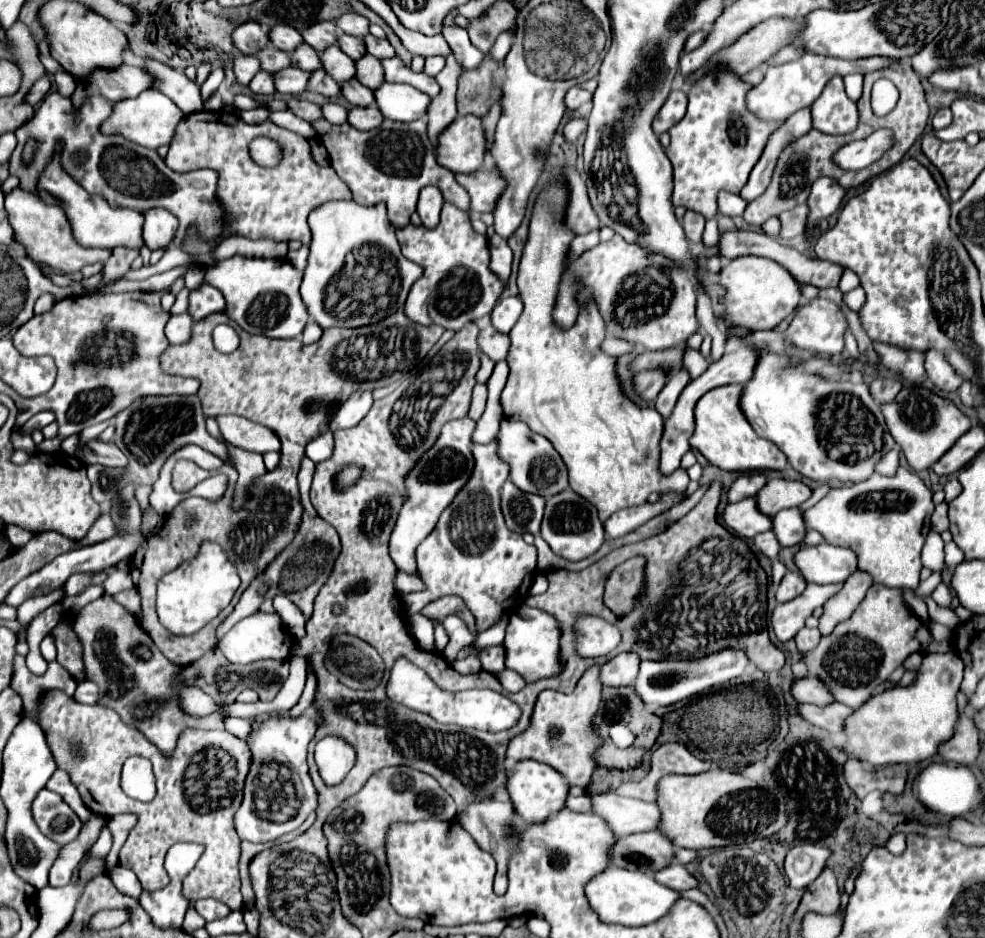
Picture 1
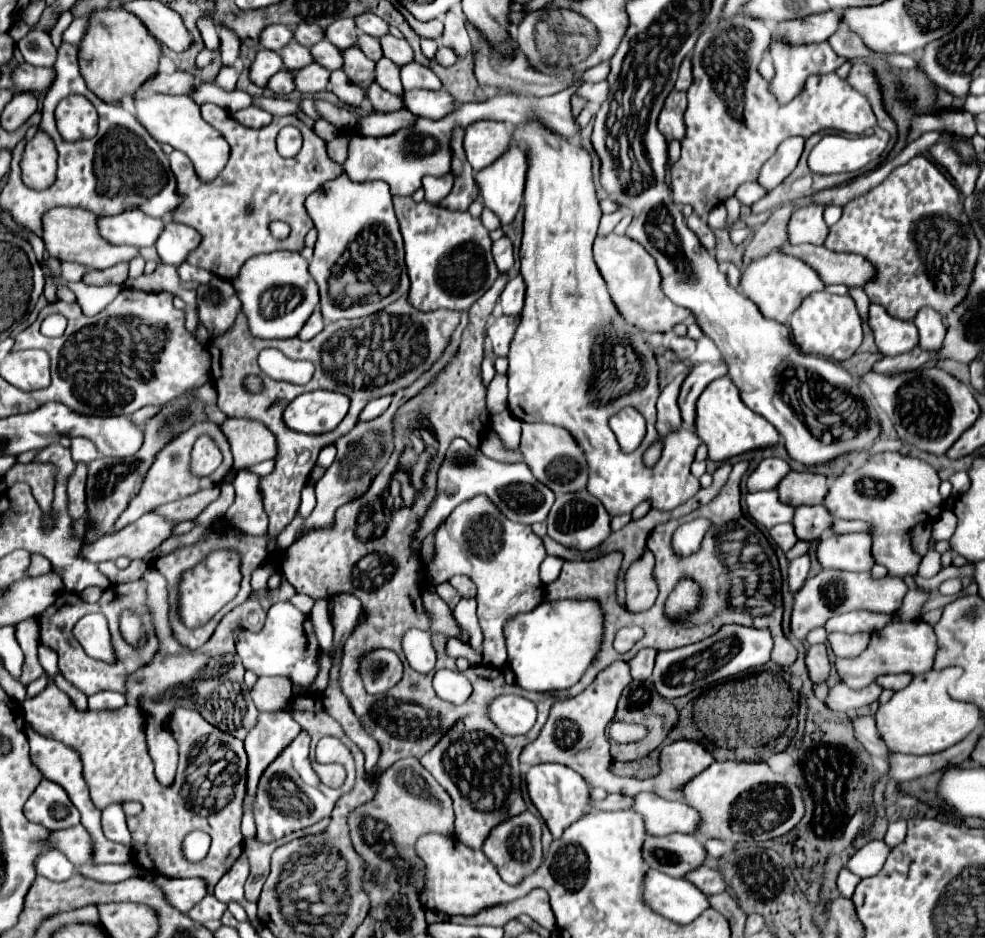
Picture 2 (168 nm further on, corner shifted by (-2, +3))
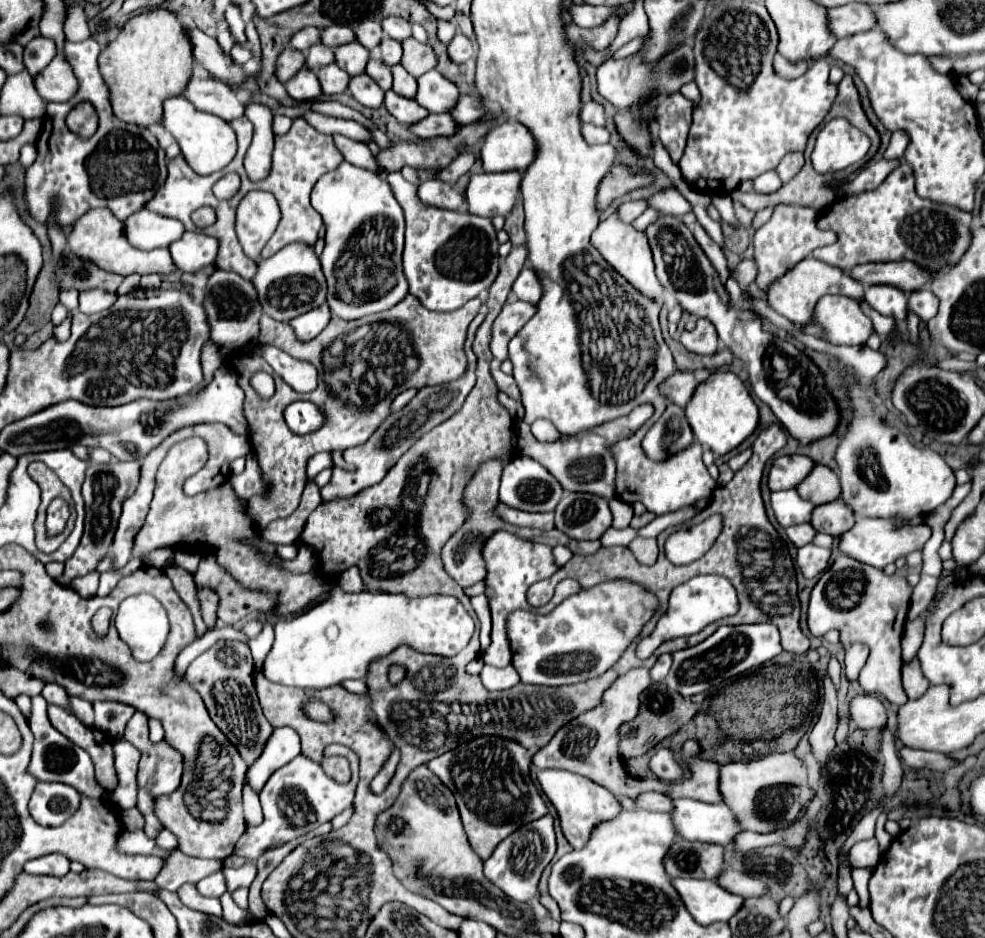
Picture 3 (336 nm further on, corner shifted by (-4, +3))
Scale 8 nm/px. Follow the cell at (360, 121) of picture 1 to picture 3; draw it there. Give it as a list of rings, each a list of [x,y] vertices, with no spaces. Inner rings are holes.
[[[430,114],[422,122],[410,126],[410,132],[414,132],[420,138],[436,138],[436,136],[454,136],[458,130],[458,122],[450,114]]]

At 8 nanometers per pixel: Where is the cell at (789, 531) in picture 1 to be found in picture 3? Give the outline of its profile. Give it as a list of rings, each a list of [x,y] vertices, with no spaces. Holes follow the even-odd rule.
[[[834,500],[828,504],[816,506],[812,516],[812,526],[816,526],[818,532],[826,532],[838,538],[840,534],[844,534],[854,526],[854,512],[842,500]]]

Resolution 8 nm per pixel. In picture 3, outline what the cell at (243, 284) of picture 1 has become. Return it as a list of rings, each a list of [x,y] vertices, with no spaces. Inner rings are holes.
[[[292,242],[284,246],[280,252],[276,252],[272,258],[262,260],[256,258],[258,272],[252,278],[260,304],[264,308],[264,314],[270,318],[276,318],[278,322],[290,322],[292,318],[318,308],[326,302],[326,278],[322,272],[322,264],[314,252],[314,248],[306,242]]]

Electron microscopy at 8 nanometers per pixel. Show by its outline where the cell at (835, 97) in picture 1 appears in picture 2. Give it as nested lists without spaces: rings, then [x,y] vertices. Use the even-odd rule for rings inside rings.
[[[736,14],[730,20],[720,20],[718,24],[706,28],[694,46],[694,82],[688,88],[688,108],[684,114],[686,136],[682,140],[682,156],[678,162],[672,164],[670,172],[674,202],[692,204],[694,212],[700,218],[706,218],[714,206],[724,204],[728,198],[732,198],[734,190],[740,184],[756,180],[758,170],[776,152],[784,138],[808,138],[824,128],[832,128],[846,134],[862,134],[864,130],[876,126],[876,118],[868,98],[854,90],[846,80],[838,78],[838,74],[810,76],[802,94],[798,94],[786,106],[778,106],[774,102],[774,96],[768,92],[768,82],[756,70],[758,62],[768,50],[770,34],[772,32],[764,22],[758,22],[754,18],[742,18],[742,14]]]

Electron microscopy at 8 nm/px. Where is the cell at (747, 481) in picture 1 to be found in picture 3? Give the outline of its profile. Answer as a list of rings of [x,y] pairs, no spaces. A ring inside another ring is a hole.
[[[780,456],[774,460],[770,476],[768,476],[768,486],[772,492],[776,490],[788,490],[796,488],[816,466],[816,462],[810,456]]]

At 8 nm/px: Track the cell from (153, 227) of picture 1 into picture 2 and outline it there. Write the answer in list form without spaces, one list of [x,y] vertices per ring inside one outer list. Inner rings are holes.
[[[170,220],[166,222],[160,238],[156,240],[156,250],[164,264],[180,266],[186,260],[186,254],[190,254],[190,250],[194,250],[198,244],[200,234],[196,234],[194,228]]]

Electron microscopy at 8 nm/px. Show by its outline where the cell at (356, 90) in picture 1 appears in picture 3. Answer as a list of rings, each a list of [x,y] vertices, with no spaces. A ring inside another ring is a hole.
[[[392,90],[386,92],[386,100],[384,100],[386,110],[404,126],[410,126],[414,122],[424,120],[424,116],[428,116],[430,112],[424,110],[416,100],[408,100],[402,96],[396,96]]]

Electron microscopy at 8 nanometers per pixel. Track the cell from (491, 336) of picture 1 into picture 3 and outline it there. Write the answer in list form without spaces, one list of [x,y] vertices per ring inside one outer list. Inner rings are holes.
[[[512,300],[506,302],[500,316],[494,322],[492,328],[492,344],[490,350],[492,354],[504,362],[508,358],[508,342],[514,338],[514,334],[536,314],[536,306],[522,302],[522,300]]]

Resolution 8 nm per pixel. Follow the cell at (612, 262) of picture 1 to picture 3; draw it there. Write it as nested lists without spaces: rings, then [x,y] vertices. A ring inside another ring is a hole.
[[[610,214],[606,220],[602,220],[598,224],[598,228],[592,234],[592,246],[604,256],[606,262],[610,262],[624,278],[628,278],[628,282],[632,282],[632,286],[636,286],[638,290],[644,290],[644,294],[648,294],[650,298],[660,300],[662,298],[662,284],[658,282],[656,274],[654,274],[654,262],[652,262],[652,252],[648,246],[648,238],[644,232],[636,230],[632,224],[624,224],[618,214]]]

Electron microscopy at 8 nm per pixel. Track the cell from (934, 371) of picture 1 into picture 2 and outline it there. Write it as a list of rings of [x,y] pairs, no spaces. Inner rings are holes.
[[[926,308],[918,312],[918,318],[914,318],[914,324],[918,326],[918,332],[920,332],[920,348],[924,352],[938,352],[946,336],[942,318],[938,318],[934,310]]]

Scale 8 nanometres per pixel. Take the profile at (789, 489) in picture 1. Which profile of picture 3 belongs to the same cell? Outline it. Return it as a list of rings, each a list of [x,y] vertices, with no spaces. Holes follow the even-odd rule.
[[[818,464],[798,486],[798,492],[802,498],[808,498],[818,506],[824,502],[832,502],[840,496],[840,482],[834,470]]]

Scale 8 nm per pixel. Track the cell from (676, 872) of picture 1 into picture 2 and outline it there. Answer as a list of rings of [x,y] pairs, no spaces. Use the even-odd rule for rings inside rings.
[[[704,864],[698,870],[690,870],[684,878],[688,882],[692,882],[704,894],[718,894],[718,892],[724,892],[724,888],[726,888],[722,874],[714,868],[704,866]]]

